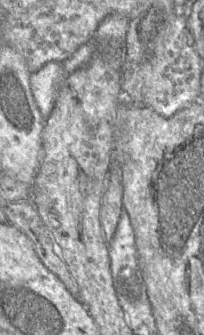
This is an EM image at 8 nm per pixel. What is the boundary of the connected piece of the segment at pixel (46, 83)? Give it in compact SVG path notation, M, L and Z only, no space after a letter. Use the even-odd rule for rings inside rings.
M50 61L30 75L30 87L44 119L50 116L57 93L66 78L62 62Z

